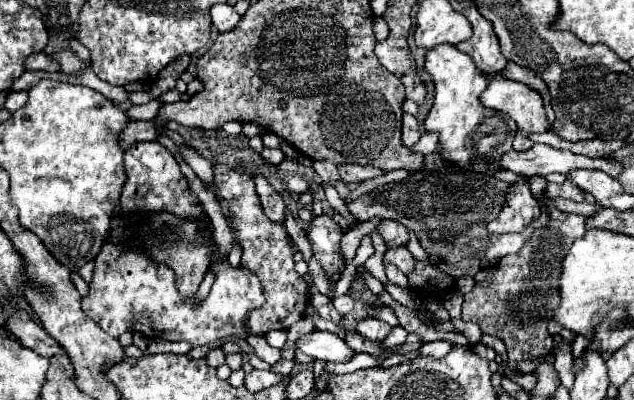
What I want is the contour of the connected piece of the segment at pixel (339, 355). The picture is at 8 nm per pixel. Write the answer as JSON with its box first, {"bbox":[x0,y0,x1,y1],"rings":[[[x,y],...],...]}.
{"bbox":[296,331,356,363],"rings":[[[314,331],[304,335],[296,347],[306,355],[326,363],[346,363],[356,355],[356,351],[352,351],[336,333],[330,331]]]}

